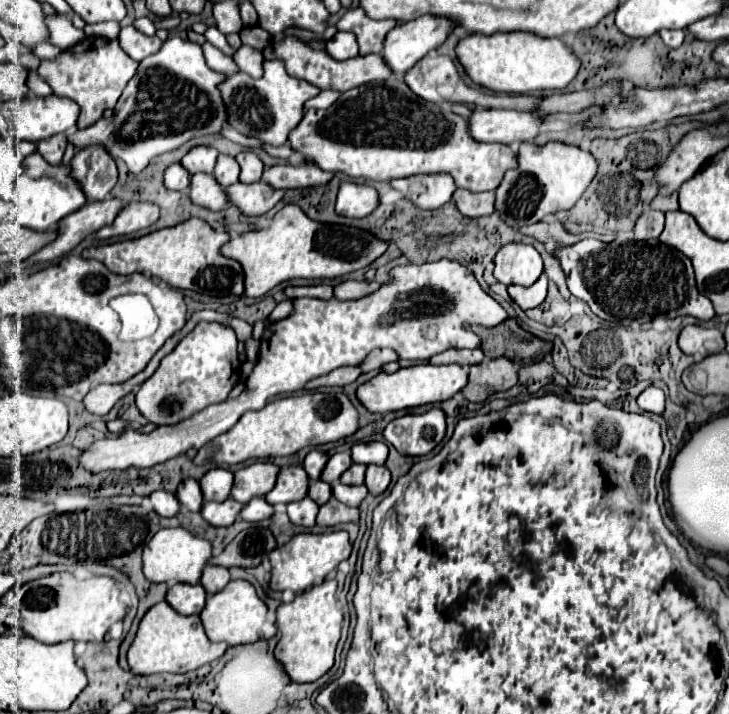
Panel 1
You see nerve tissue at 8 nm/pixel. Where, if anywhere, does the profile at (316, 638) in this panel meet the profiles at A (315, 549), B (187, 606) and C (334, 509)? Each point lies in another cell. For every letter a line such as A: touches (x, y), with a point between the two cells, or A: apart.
A: touches (310, 587)
B: apart
C: apart

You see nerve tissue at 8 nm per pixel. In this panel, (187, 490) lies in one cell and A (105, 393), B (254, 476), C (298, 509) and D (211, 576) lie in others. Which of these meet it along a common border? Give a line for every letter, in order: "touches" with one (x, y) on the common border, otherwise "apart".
A: apart
B: apart
C: apart
D: apart

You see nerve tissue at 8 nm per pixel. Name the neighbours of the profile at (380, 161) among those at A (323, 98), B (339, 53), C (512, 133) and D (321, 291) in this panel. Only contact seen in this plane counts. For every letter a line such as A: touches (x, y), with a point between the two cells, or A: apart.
A: touches (323, 108)
B: apart
C: touches (477, 139)
D: apart

